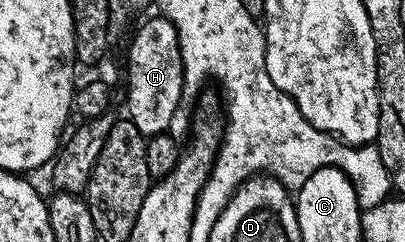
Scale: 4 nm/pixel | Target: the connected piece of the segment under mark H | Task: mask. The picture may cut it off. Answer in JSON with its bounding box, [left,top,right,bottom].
[125,17,185,137]

